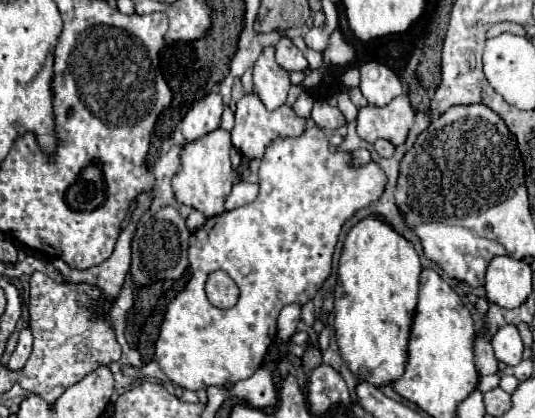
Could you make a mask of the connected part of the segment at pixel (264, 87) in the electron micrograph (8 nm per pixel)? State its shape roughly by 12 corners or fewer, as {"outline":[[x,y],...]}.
{"outline":[[267,46],[253,66],[253,84],[267,110],[285,104],[289,72]]}

